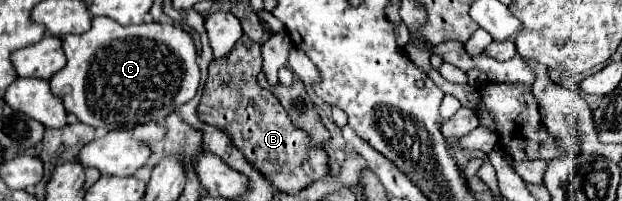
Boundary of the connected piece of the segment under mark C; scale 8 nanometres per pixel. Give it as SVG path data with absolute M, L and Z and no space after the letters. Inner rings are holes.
M94 17L92 29L82 35L64 37L64 53L68 63L50 77L50 89L64 101L68 113L74 113L82 123L106 131L134 129L150 121L164 121L172 111L190 101L200 85L200 67L196 63L196 45L190 33L170 23L120 25L110 17Z

